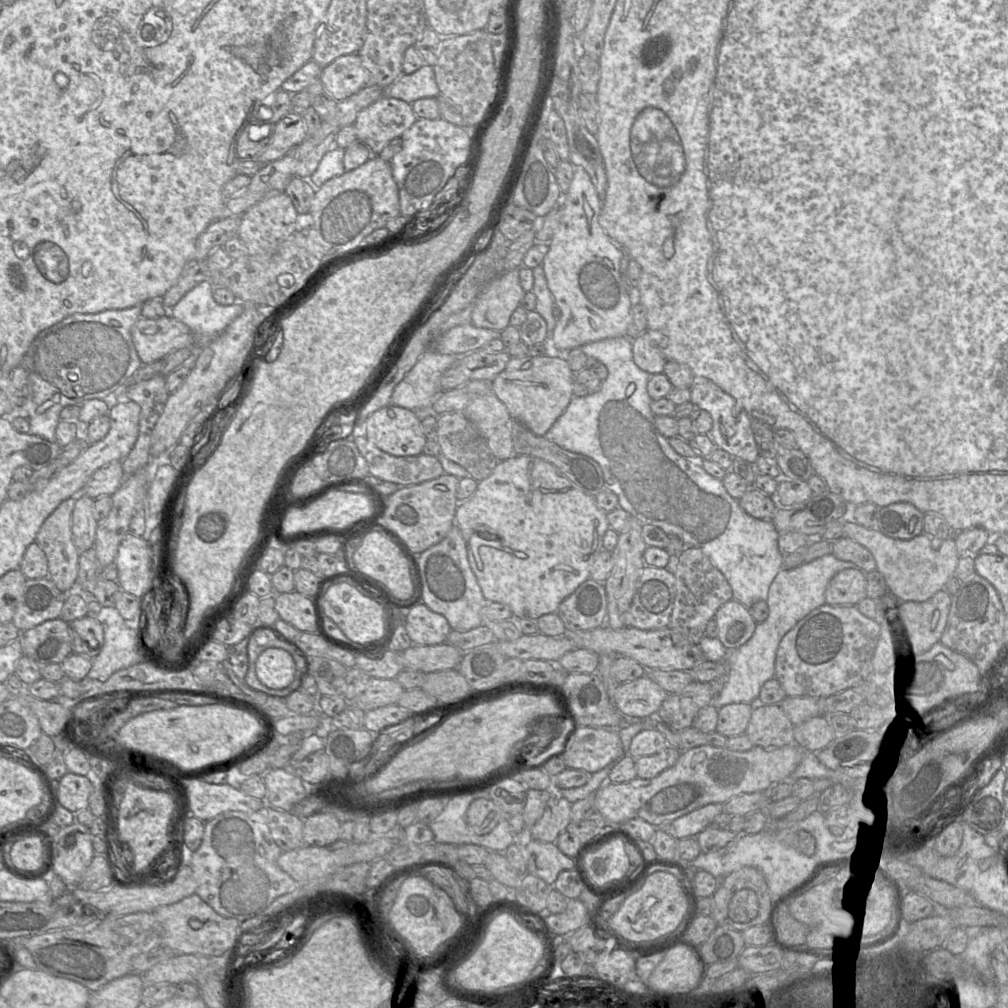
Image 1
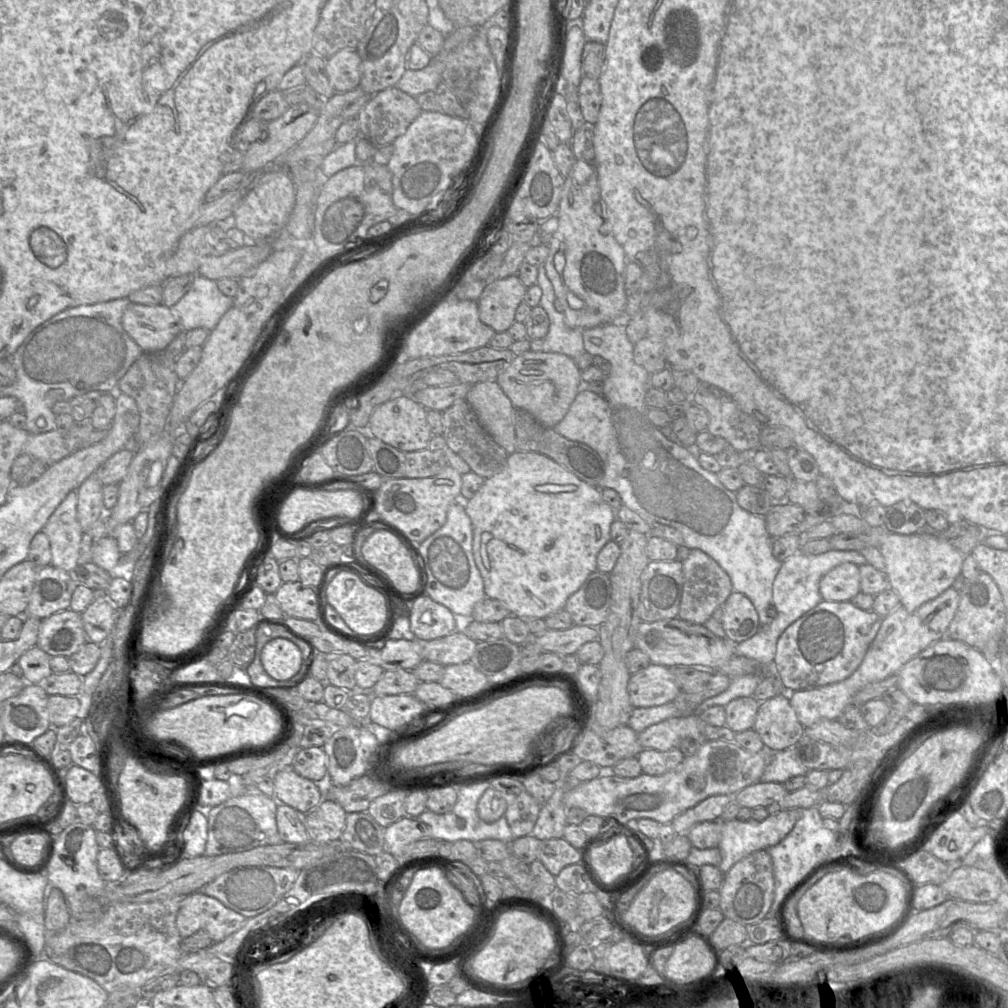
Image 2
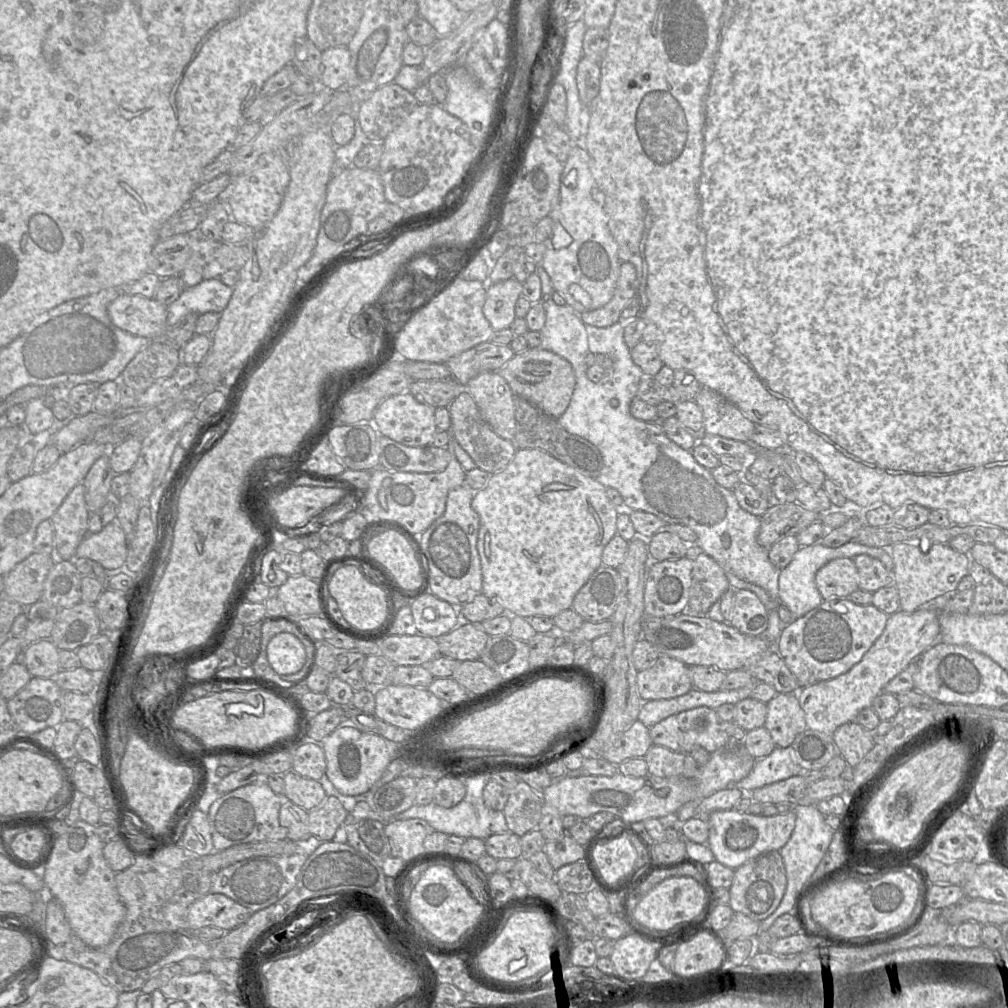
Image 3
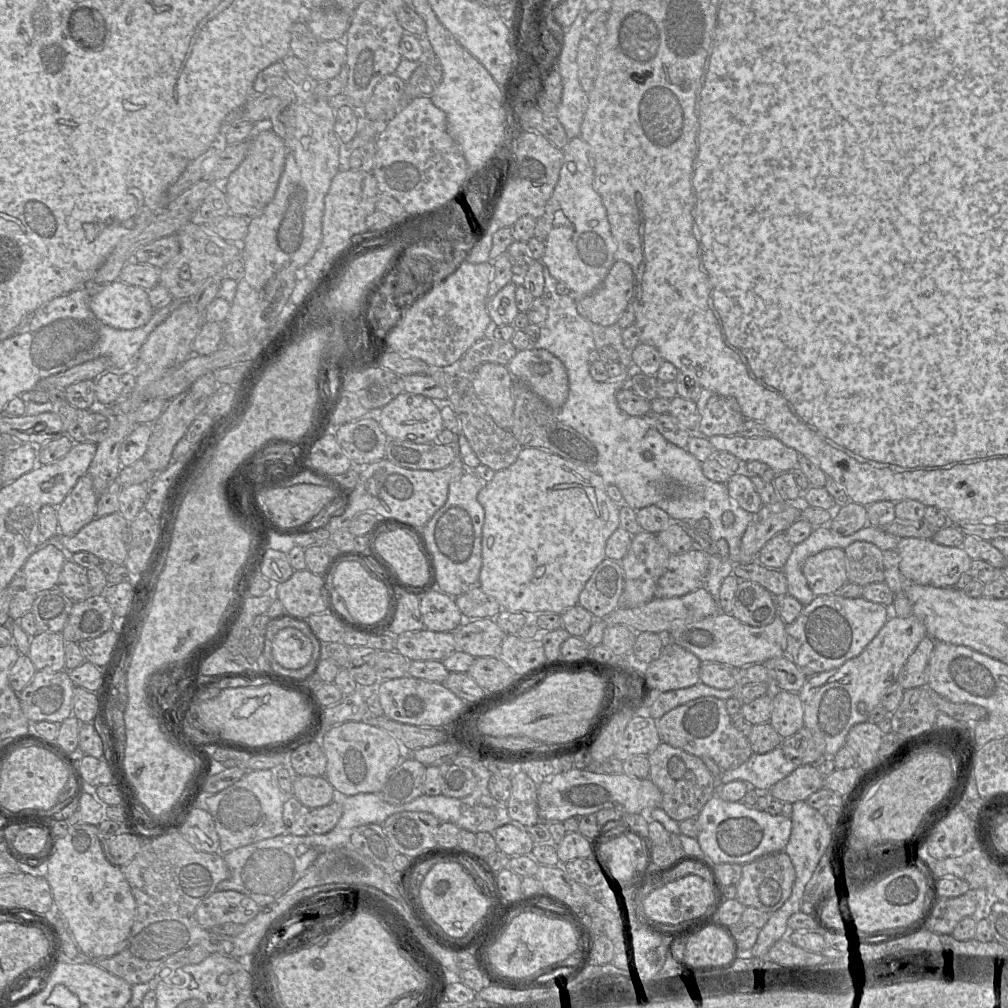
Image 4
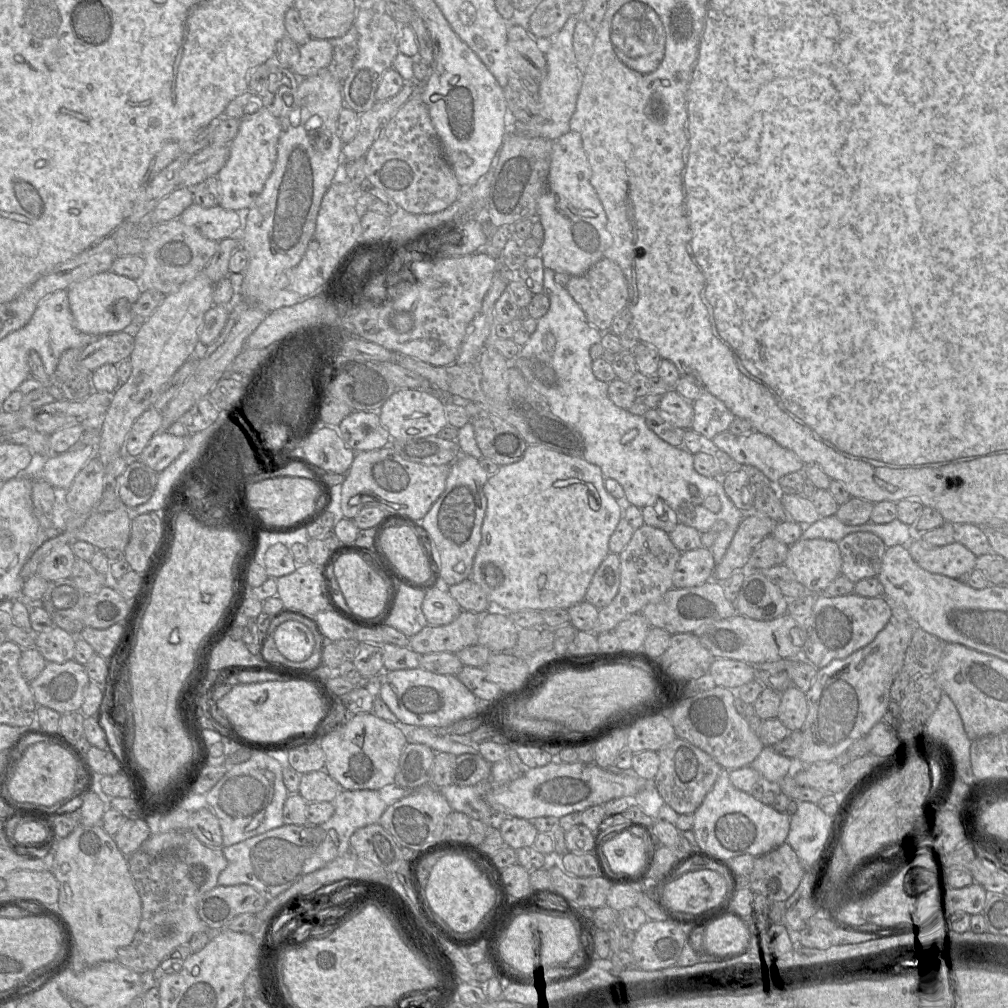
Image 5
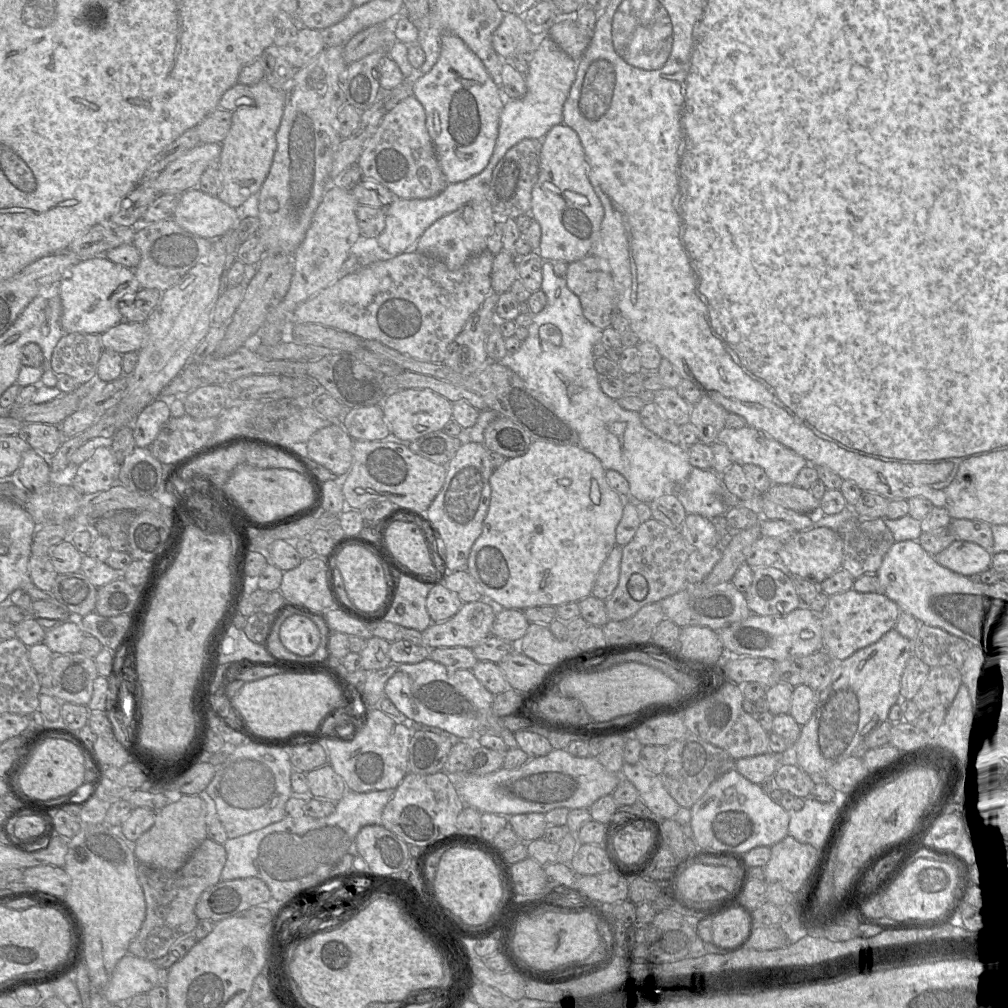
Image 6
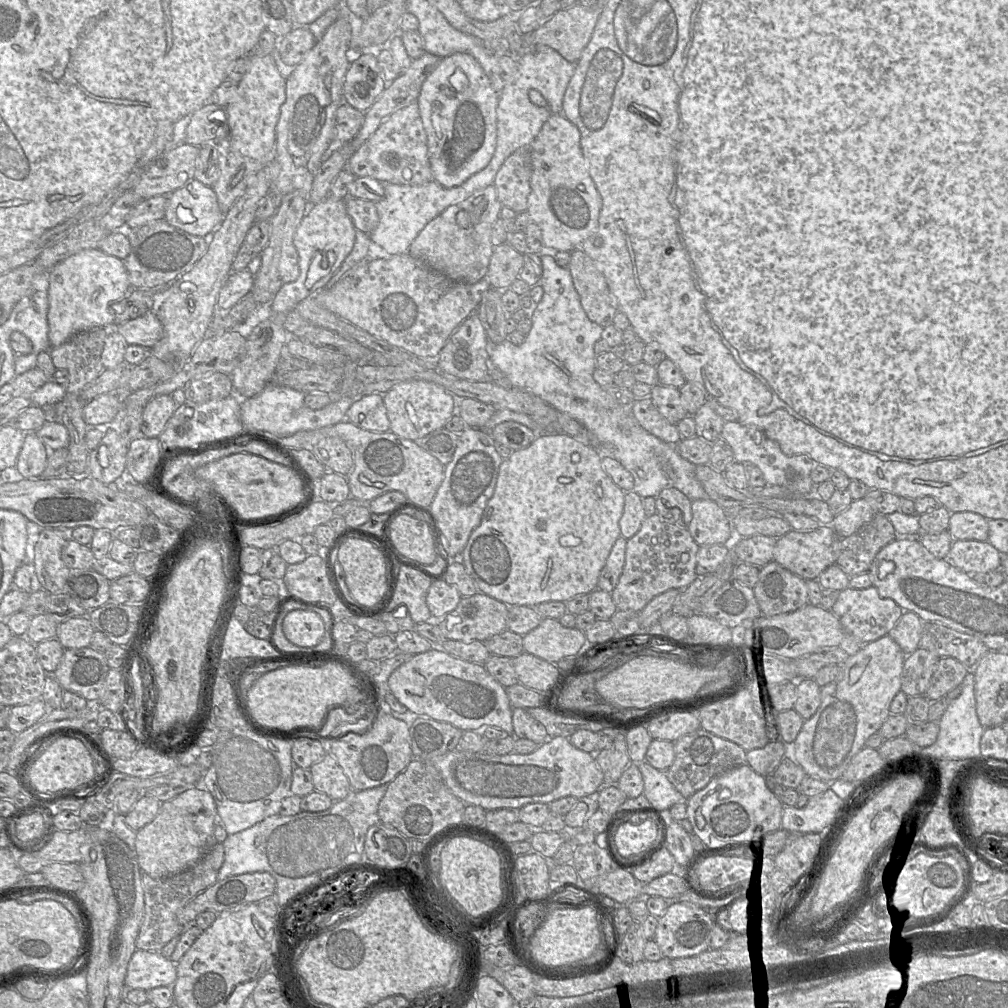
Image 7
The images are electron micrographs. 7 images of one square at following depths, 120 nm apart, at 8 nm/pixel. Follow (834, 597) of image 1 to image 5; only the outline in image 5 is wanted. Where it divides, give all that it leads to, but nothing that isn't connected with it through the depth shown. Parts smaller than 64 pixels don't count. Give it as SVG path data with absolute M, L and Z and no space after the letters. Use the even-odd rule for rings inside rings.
M799 539L788 548L784 565L810 594L823 594L841 574L842 557L837 542Z

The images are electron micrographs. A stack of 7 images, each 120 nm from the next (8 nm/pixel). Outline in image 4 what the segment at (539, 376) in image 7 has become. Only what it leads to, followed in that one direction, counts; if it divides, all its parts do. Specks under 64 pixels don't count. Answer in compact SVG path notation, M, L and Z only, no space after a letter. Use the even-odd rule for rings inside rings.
M545 265L543 276L542 299L547 307L547 318L539 324L540 336L532 347L552 353L567 371L569 395L565 404L556 410L557 418L595 445L598 459L593 471L603 478L606 485L614 485L620 489L625 505L634 510L656 505L672 520L706 518L710 521L709 537L713 541L724 539L729 547L729 558L709 556L708 575L704 586L713 599L719 602L723 581L732 574L735 564L741 564L741 539L753 514L741 508L729 495L725 483L706 478L702 472L702 462L686 448L667 441L658 432L652 413L640 417L630 416L618 407L616 392L628 386L633 371L631 351L623 345L623 329L617 324L601 326L589 322L578 313L575 300L570 294L557 293L558 281L551 276ZM604 346L611 346L617 351L619 362L627 368L627 372L615 379L597 382L590 374L589 353ZM726 511L734 514L734 523L729 527L724 527L721 521L722 514Z

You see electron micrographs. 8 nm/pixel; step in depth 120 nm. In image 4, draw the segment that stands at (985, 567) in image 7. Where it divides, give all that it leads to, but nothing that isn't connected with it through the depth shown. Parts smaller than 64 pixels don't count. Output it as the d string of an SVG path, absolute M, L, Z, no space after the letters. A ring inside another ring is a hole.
M903 538L896 548L900 556L900 571L913 583L934 587L954 587L960 576L969 572L972 559L962 547L944 546L932 539Z

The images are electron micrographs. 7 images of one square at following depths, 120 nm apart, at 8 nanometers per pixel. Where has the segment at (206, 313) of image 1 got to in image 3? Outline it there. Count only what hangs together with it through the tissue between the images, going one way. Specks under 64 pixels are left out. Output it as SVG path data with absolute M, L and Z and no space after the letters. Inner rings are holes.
M219 278L208 279L201 283L184 289L180 297L167 306L167 324L168 328L176 326L189 313L199 315L207 312L216 312L221 314L227 307L234 288L225 285Z

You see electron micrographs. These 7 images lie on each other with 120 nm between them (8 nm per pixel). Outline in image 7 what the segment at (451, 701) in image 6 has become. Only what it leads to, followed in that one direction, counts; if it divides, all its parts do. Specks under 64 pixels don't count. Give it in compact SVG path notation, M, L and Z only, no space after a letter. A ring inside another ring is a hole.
M441 648L415 654L395 669L387 681L389 691L409 710L438 721L448 722L462 731L474 731L482 726L495 726L513 735L512 706L506 688L485 669L483 664L462 660L444 652Z

